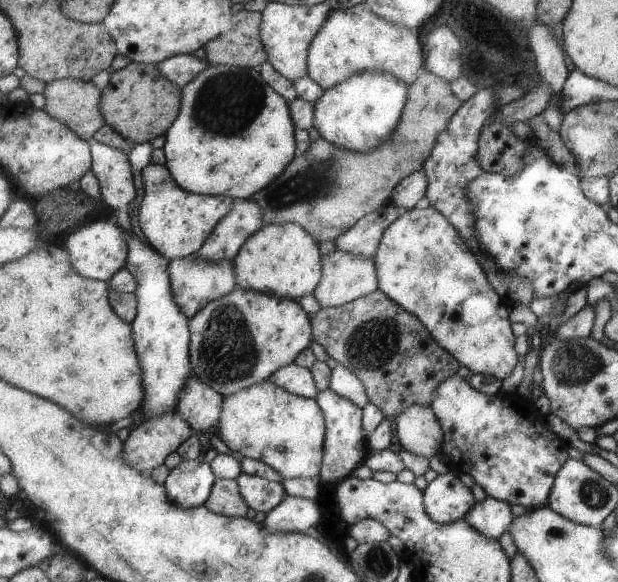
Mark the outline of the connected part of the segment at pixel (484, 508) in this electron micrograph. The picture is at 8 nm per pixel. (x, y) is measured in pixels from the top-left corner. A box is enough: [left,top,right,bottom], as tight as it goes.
[465,496,515,538]

